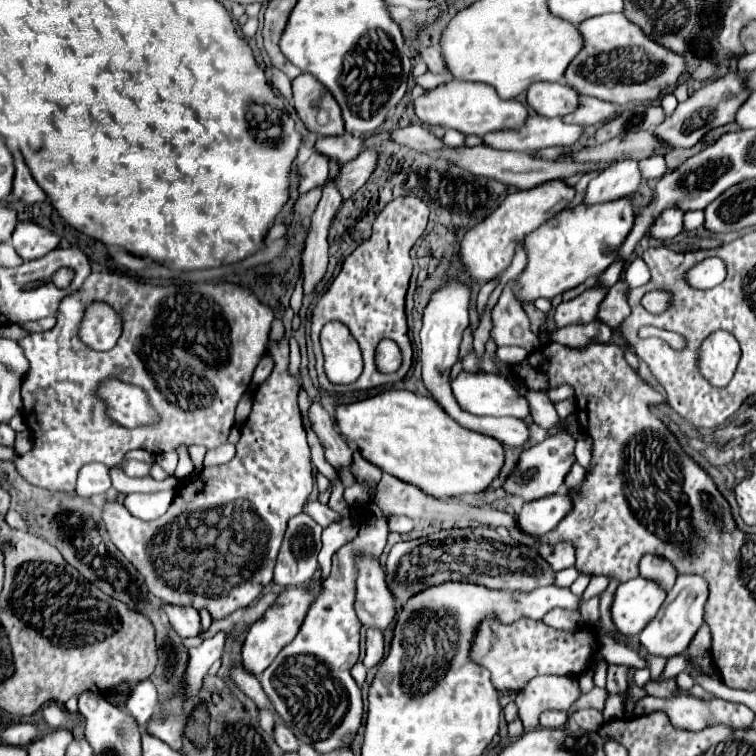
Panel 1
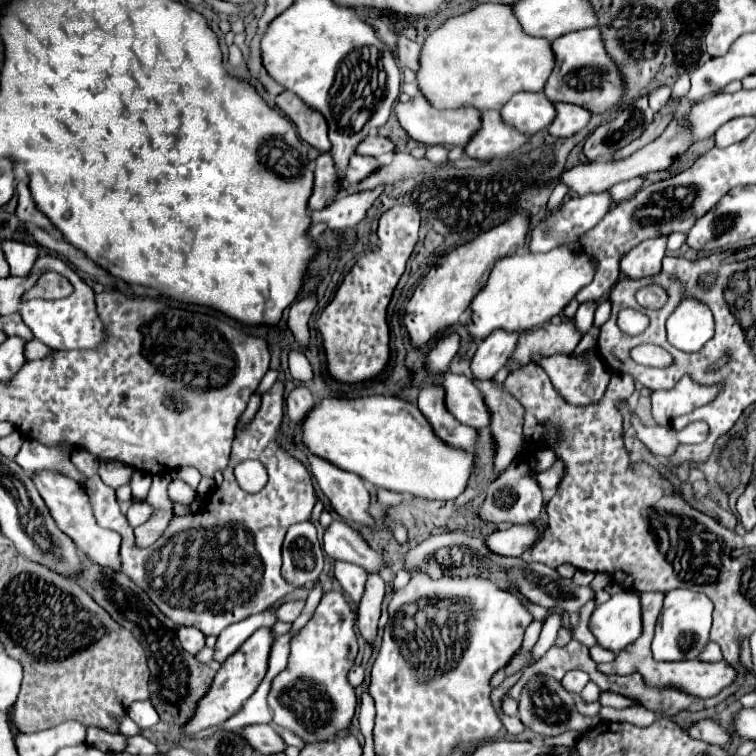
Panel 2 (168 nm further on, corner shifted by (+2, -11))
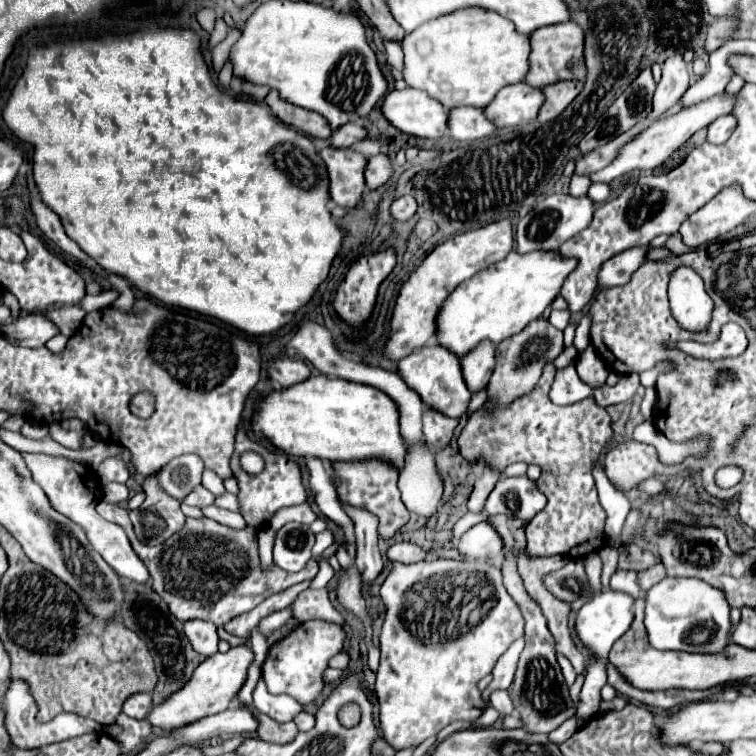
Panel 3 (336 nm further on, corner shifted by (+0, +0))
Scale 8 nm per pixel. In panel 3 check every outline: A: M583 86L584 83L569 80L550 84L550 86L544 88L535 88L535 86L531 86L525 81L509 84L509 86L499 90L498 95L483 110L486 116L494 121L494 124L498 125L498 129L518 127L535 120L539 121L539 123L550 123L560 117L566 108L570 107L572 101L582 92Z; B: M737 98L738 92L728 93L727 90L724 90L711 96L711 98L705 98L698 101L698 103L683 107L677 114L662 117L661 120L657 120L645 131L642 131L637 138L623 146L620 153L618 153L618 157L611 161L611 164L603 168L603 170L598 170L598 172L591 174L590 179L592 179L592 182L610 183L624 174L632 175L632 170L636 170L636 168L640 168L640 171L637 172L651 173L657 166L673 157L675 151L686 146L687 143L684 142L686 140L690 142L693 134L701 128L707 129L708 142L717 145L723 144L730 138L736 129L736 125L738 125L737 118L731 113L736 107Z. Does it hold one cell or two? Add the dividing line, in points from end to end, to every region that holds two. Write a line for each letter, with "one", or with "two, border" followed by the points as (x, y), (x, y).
A: two, border (541, 88), (544, 98), (536, 119)
B: two, border (731, 113), (720, 115), (707, 129)

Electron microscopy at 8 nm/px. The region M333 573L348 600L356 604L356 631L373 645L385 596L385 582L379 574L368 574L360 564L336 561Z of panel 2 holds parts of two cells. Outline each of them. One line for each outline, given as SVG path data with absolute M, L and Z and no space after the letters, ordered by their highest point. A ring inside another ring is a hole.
M336 561L333 573L341 587L341 592L354 604L358 604L364 593L368 572L360 564L347 561Z
M369 574L360 602L356 604L356 631L373 645L377 638L378 619L385 596L385 582L379 574Z

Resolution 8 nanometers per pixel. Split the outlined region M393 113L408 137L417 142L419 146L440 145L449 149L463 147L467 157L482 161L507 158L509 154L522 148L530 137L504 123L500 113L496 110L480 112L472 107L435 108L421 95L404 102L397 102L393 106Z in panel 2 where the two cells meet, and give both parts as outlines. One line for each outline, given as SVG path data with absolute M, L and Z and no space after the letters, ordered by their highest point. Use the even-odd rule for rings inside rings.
M421 95L404 102L397 102L393 106L393 113L408 137L419 146L440 145L449 149L465 147L468 140L476 134L476 131L479 131L482 125L481 112L476 108L435 108Z
M496 110L481 112L481 120L479 131L463 147L465 155L471 159L484 161L507 158L529 141L529 135L504 123Z

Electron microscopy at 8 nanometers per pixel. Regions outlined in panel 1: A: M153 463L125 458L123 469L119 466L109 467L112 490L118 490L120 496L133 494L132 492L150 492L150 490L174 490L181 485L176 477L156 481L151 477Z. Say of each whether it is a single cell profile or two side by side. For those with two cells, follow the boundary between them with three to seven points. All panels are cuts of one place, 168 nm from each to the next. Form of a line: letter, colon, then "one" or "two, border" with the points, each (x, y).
A: two, border (123, 469), (131, 477), (150, 477)

